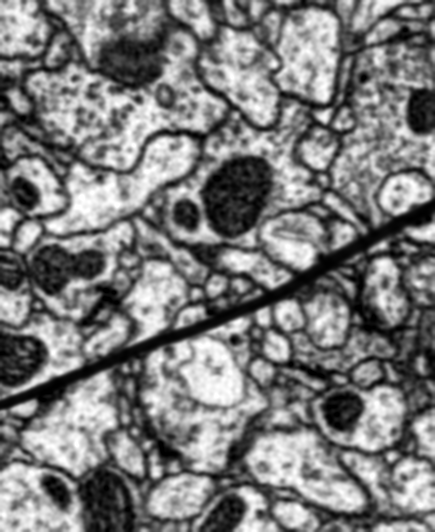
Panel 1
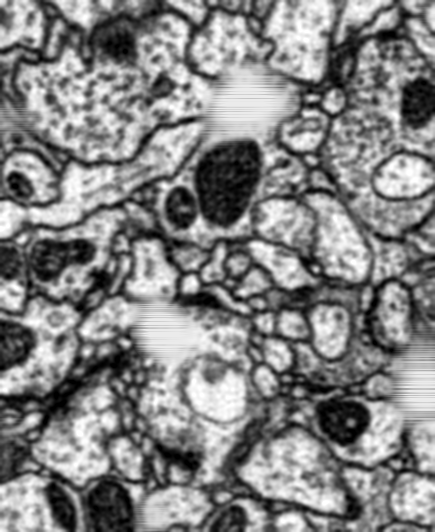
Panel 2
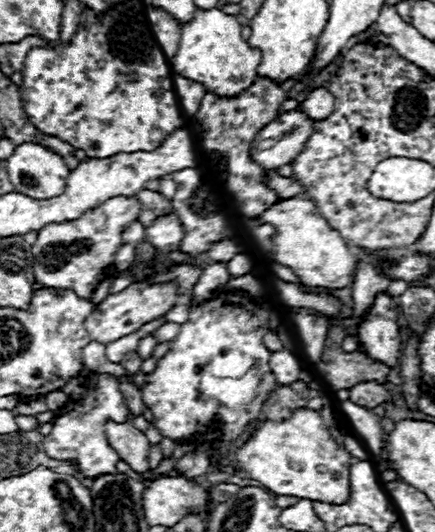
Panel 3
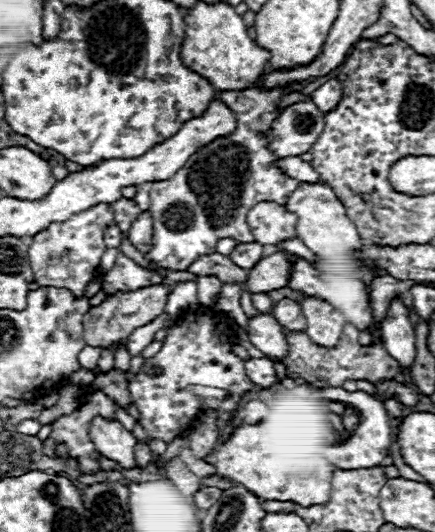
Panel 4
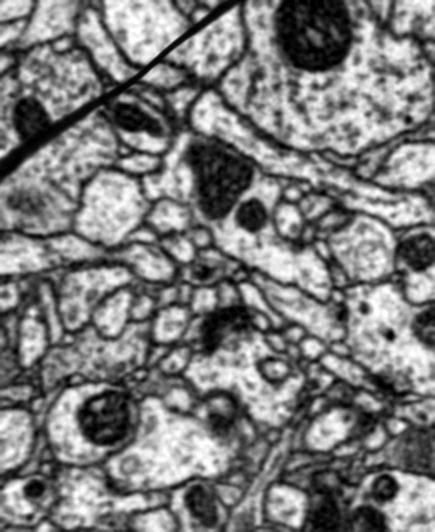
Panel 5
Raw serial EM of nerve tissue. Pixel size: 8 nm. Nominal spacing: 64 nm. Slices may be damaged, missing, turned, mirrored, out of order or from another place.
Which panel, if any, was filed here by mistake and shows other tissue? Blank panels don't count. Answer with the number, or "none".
none

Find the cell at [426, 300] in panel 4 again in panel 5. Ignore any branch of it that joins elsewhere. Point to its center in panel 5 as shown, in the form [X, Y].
[6, 296]

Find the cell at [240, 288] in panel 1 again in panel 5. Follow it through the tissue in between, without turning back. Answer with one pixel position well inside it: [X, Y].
[177, 245]

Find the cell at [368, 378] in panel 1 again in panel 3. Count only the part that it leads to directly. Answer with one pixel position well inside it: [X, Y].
[370, 395]

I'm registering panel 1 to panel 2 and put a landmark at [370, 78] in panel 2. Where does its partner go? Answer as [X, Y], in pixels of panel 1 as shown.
[375, 90]

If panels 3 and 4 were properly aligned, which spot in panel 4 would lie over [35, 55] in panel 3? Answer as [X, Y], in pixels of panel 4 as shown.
[20, 62]

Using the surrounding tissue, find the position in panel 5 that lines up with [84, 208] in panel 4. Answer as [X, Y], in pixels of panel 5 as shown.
[345, 202]

